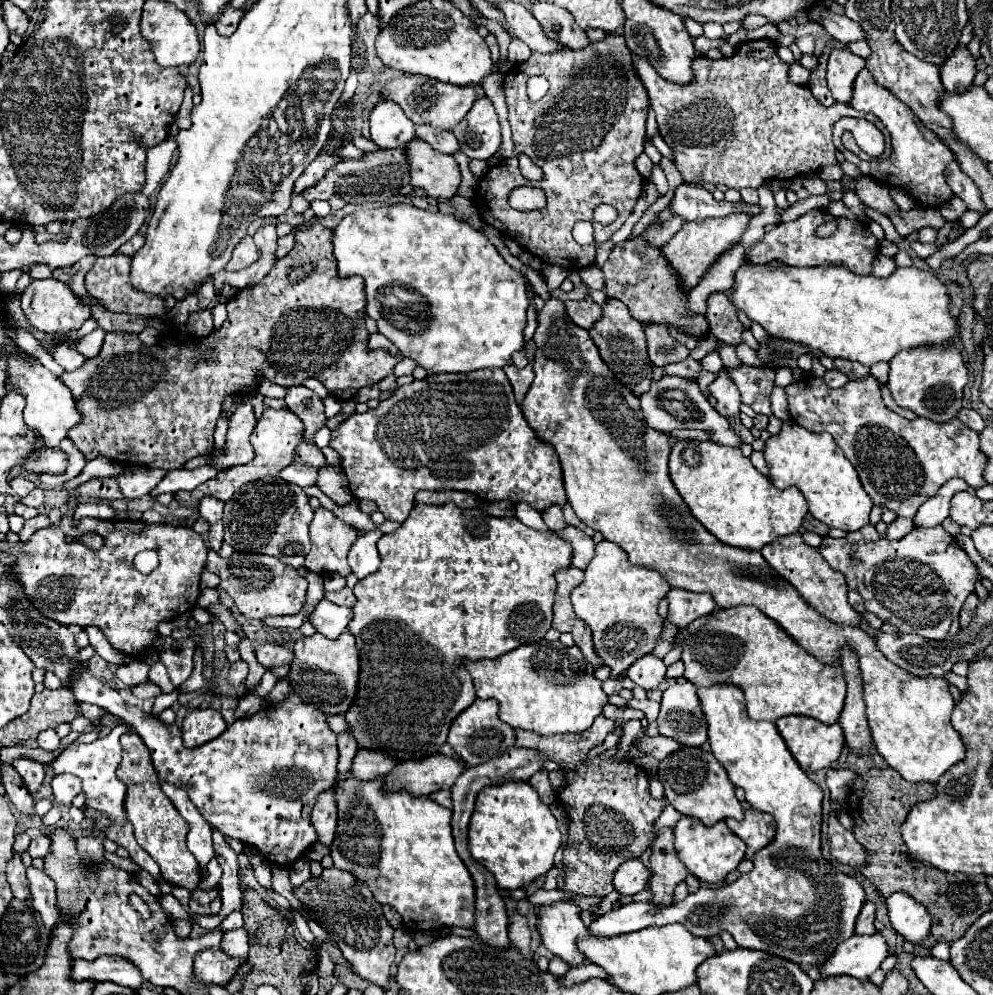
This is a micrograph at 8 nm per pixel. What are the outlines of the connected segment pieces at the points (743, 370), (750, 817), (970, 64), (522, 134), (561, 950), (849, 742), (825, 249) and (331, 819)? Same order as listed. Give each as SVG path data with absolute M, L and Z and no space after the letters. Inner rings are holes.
M740 366L728 372L742 394L742 402L752 406L756 414L770 416L772 414L770 394L774 390L776 372L770 368L756 368L756 366Z
M754 808L746 810L746 818L742 822L728 818L726 824L736 836L744 840L750 852L762 850L766 844L770 844L770 840L774 840L776 834L776 820L770 814Z
M958 46L958 52L954 52L954 56L950 56L950 60L940 68L942 84L948 92L964 92L972 84L974 74L976 60L966 46Z
M610 34L602 42L592 42L588 48L582 50L570 50L562 48L554 54L538 54L532 52L530 60L522 64L514 64L510 72L504 76L504 96L508 106L508 120L512 126L512 140L516 146L516 152L522 152L532 158L534 164L538 164L544 170L544 178L540 182L526 180L518 170L518 158L510 156L496 166L488 170L488 174L478 184L478 210L486 224L498 228L502 234L516 240L522 248L526 248L530 254L540 258L544 264L556 264L566 270L582 270L584 266L594 264L596 250L602 242L606 242L632 214L636 200L642 190L642 176L638 174L634 160L644 150L646 140L646 114L648 114L648 96L644 86L640 84L632 62L630 62L630 50L626 48L626 42L620 34ZM532 74L542 74L550 82L550 90L546 96L542 96L538 102L532 102L526 94L526 82ZM516 186L536 186L544 190L546 194L546 208L542 210L530 210L530 212L518 212L508 206L508 194ZM598 204L610 204L618 210L616 222L604 226L592 220L592 212ZM586 220L594 224L594 244L580 246L572 238L572 228L576 222Z
M560 900L552 906L542 906L538 912L538 932L542 944L560 956L570 968L586 964L586 956L578 950L578 940L586 938L588 928L580 920L580 908L572 902Z
M844 646L840 660L846 674L848 694L838 724L844 730L846 746L858 756L868 756L870 752L874 752L874 740L870 736L870 726L866 720L864 684L862 684L862 672L858 668L858 654L850 650L850 646Z
M810 210L804 216L800 216L794 222L780 222L772 232L764 236L762 242L758 242L752 252L750 260L762 260L770 262L774 258L782 260L788 266L830 266L830 264L840 264L852 270L854 274L870 274L872 270L872 260L878 254L878 240L872 236L870 228L866 222L860 220L848 220L848 218L832 218L824 210ZM826 220L836 220L838 228L832 236L828 238L816 238L814 230L816 224L824 224Z
M334 786L328 788L326 792L318 794L318 800L316 800L314 810L312 810L312 824L318 832L318 840L322 844L330 846L334 840L334 834L336 834L336 824L338 824Z

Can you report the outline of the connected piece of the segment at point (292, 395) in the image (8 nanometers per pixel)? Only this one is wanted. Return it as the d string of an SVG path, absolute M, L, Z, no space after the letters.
M294 386L294 388L288 388L288 394L284 396L284 402L304 422L304 426L306 426L304 440L308 444L314 444L314 434L322 426L326 426L326 414L324 414L322 400L312 390L308 390L306 386Z

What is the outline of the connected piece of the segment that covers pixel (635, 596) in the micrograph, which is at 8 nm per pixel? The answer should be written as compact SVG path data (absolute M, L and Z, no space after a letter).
M608 540L596 544L596 556L584 572L584 582L572 592L574 612L592 628L594 652L612 668L612 676L620 676L634 660L652 652L664 628L656 612L658 602L666 596L670 584L650 568L632 566L626 552Z

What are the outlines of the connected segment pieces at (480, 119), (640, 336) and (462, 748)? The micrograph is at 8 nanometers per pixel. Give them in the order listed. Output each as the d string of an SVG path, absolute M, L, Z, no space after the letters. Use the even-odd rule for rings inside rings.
M482 96L454 128L454 136L460 142L460 150L468 158L488 160L500 146L500 130L502 128L492 100Z
M608 298L602 306L602 320L598 320L598 324L594 324L594 328L590 328L588 332L594 340L594 344L598 346L602 360L616 374L616 378L626 388L630 388L636 396L646 392L652 382L652 364L648 360L646 336L644 336L642 324L630 316L628 308L620 300Z
M476 698L472 706L468 706L450 726L450 734L448 734L448 744L456 750L456 754L462 756L462 760L468 766L478 766L484 764L492 758L502 756L508 748L512 748L516 744L516 732L504 724L498 718L498 702L496 700L482 700Z

